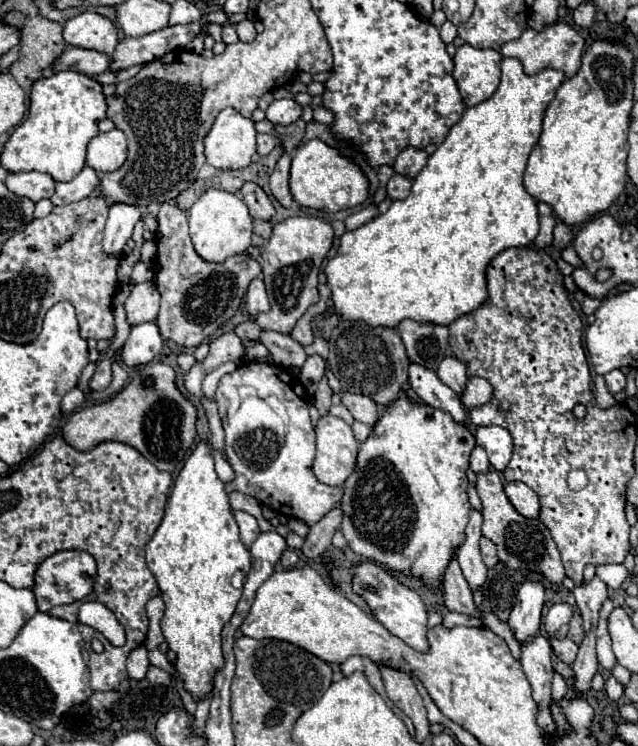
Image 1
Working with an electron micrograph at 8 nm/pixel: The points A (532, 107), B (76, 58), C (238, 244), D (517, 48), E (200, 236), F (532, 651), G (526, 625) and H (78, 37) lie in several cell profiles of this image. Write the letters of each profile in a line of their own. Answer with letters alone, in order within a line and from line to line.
A
B
C E
D
F
G
H

